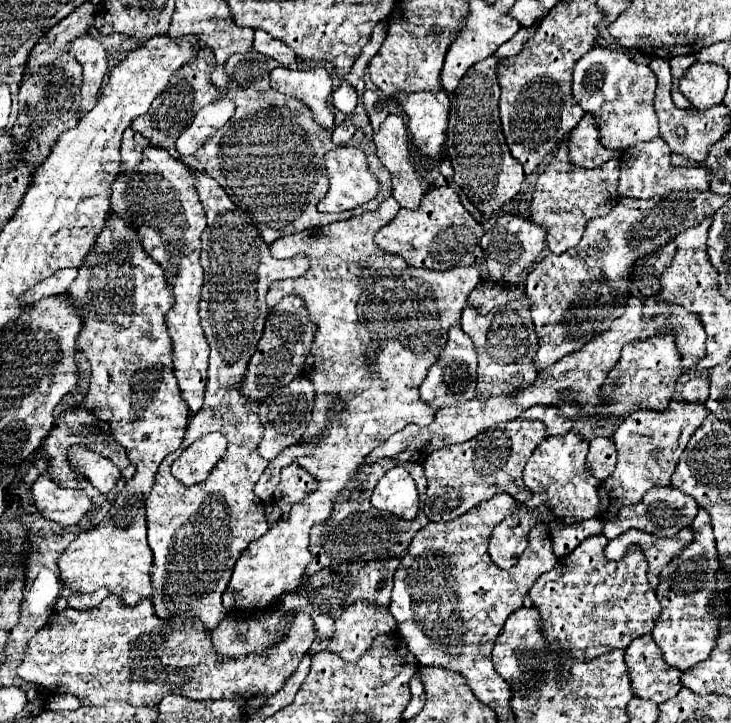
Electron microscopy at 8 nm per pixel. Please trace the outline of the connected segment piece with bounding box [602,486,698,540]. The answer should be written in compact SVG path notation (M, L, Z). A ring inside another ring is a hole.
M666 486L666 488L652 488L652 492L648 492L648 496L644 496L644 500L640 500L640 504L636 506L628 506L628 508L620 508L620 512L616 514L616 520L608 520L604 522L604 536L608 540L624 534L630 528L638 528L642 532L654 534L654 536L662 536L662 538L670 538L676 532L680 532L682 528L690 528L692 520L696 518L698 512L698 504L692 496Z

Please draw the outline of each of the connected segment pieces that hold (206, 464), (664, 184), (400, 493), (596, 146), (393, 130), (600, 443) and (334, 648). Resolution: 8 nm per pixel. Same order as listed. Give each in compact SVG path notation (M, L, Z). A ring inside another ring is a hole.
M212 432L200 440L196 440L184 454L174 460L172 474L182 484L198 484L204 482L214 464L226 452L226 438L220 432Z
M658 136L650 142L640 142L622 152L620 156L620 178L618 178L618 192L620 196L628 198L652 198L662 196L664 192L678 192L678 190L708 190L710 172L706 168L672 168L670 166L670 148Z
M400 466L388 470L372 492L372 506L412 520L418 514L418 490L412 476Z
M588 114L570 132L568 148L570 148L570 162L580 168L598 168L604 162L618 156L618 152L612 152L600 144L596 120Z
M390 114L382 126L374 132L374 144L376 144L376 152L380 162L388 168L388 172L392 174L392 186L394 186L394 198L402 204L402 208L408 210L416 210L422 196L428 190L428 182L422 176L422 170L412 162L412 148L410 148L410 140L408 140L408 130L406 124L402 120L402 116L398 114Z
M592 438L588 462L590 462L590 472L600 482L604 482L604 478L608 478L616 468L616 446L612 438Z
M372 602L348 606L334 624L334 634L326 648L346 662L356 662L380 634L396 630L396 620L388 610L378 610Z

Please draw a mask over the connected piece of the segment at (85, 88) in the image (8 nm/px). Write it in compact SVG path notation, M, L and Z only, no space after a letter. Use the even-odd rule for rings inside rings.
M80 36L70 44L70 52L84 68L84 82L82 82L82 102L80 102L80 116L84 116L94 104L98 90L104 82L104 76L108 72L108 60L106 52L100 40L94 40L92 36Z

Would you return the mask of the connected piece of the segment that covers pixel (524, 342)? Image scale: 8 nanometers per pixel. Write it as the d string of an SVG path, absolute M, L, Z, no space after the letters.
M522 296L522 300L508 302L502 308L496 308L488 312L486 316L476 314L472 308L464 308L462 330L474 340L476 352L478 352L478 384L476 384L476 398L490 398L500 394L516 394L520 388L526 388L536 378L536 372L532 370L532 360L536 354L538 338L534 332L534 324L530 320L530 308L528 298Z

